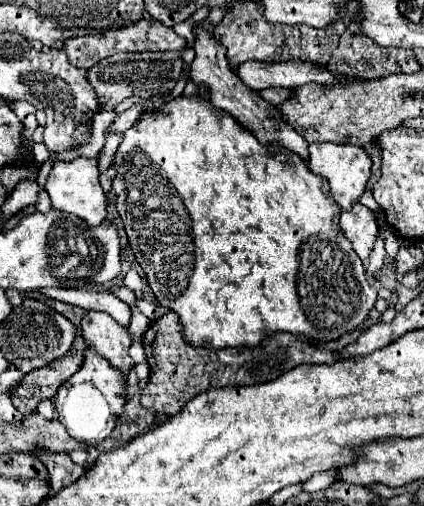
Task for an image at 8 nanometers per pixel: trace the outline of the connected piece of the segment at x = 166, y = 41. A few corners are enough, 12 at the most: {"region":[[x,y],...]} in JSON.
{"region":[[155,19],[65,43],[75,67],[127,51],[177,51],[185,39]]}

